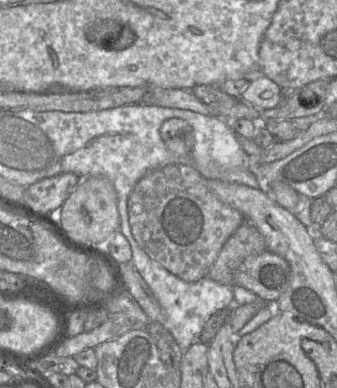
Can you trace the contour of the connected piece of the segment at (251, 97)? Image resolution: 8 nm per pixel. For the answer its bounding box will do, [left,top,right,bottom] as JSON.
[240,75,282,109]

